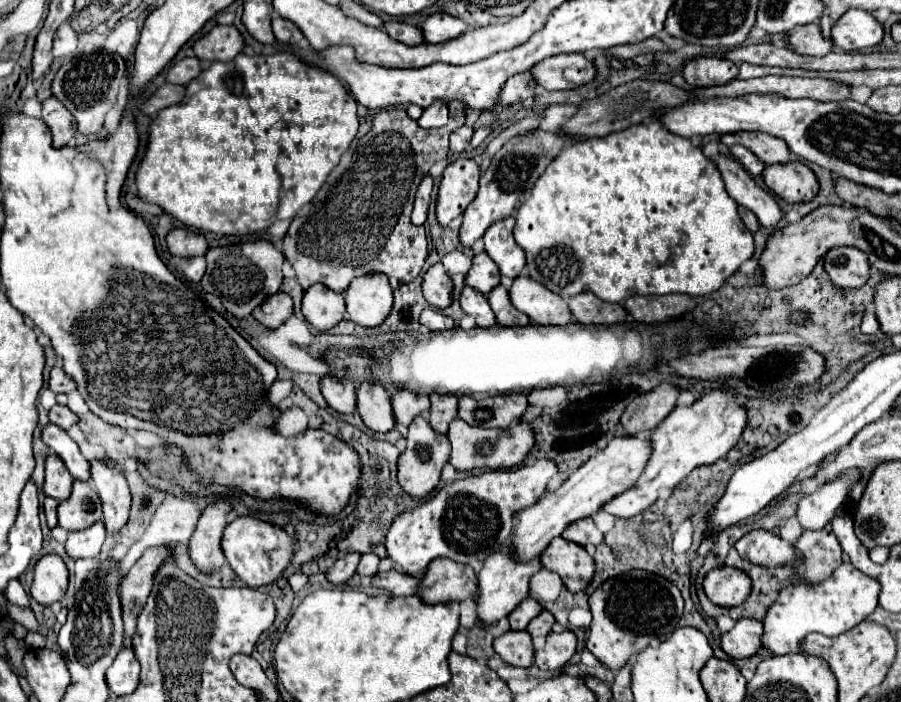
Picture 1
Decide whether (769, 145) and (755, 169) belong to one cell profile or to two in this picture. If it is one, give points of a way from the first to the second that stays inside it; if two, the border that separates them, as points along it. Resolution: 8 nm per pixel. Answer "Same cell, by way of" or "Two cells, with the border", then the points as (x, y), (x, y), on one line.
Two cells, with the border (730, 147), (736, 145), (745, 146), (745, 148), (748, 148), (757, 158), (759, 158), (759, 160), (761, 160), (761, 162), (764, 162), (766, 166)

